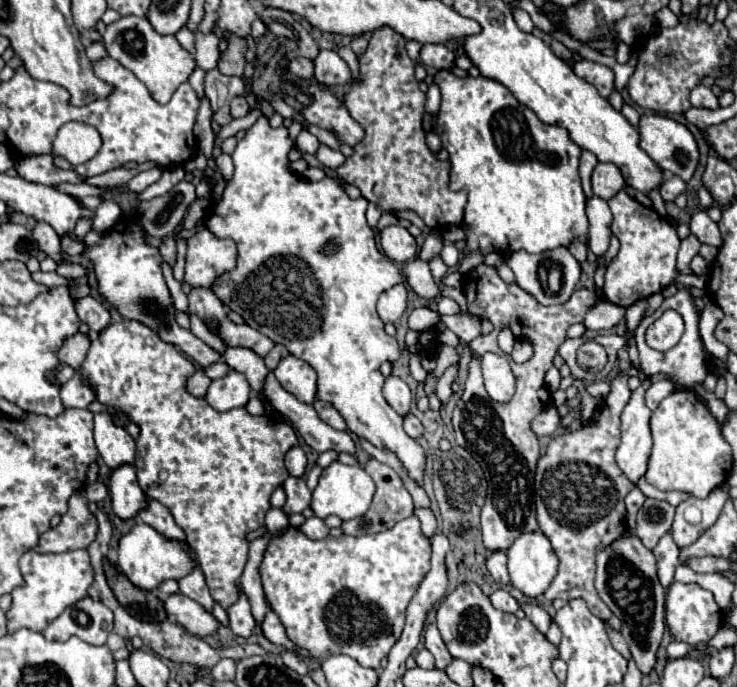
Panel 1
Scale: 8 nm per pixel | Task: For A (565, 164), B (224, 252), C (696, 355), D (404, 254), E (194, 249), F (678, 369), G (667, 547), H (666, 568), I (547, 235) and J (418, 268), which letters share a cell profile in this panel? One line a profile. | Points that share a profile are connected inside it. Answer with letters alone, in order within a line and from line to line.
A I
B E
C F
D
G H
J

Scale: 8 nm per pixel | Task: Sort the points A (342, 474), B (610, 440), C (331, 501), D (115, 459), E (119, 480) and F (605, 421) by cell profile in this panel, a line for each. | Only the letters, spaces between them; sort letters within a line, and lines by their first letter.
A C
B F
D
E

